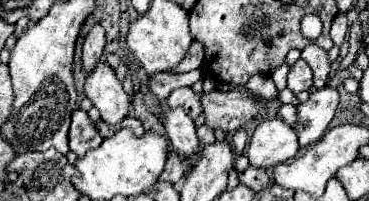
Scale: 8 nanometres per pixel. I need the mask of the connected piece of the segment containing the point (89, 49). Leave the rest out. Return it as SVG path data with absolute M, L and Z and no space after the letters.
M95 24L83 42L83 70L87 74L93 72L93 66L97 66L103 54L103 48L105 48L105 32L101 24Z

